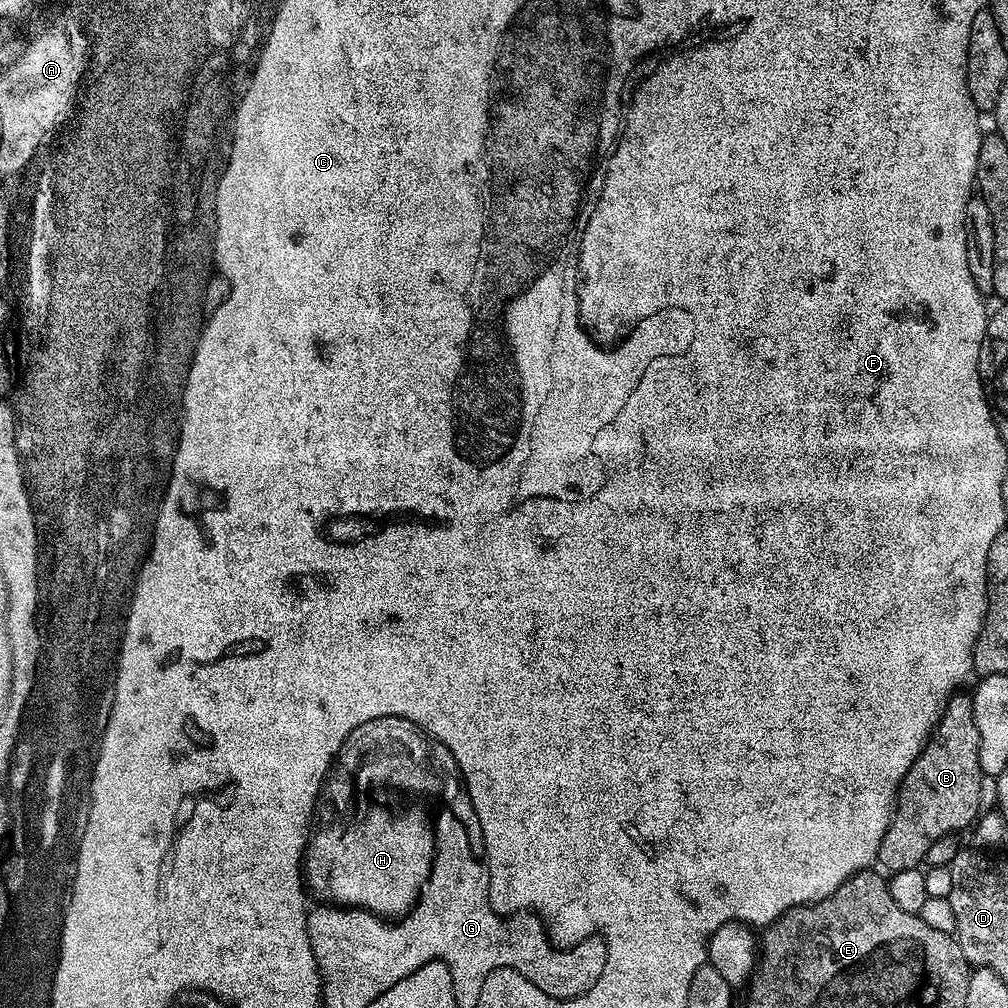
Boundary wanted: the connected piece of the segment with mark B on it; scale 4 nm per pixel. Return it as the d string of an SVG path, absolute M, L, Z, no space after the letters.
M953 694L940 715L935 730L924 749L914 758L910 770L896 792L892 821L882 834L878 864L889 873L910 870L924 864L924 855L934 842L951 837L952 832L971 829L981 815L980 795L984 792L986 777L978 762L978 722L971 695Z

